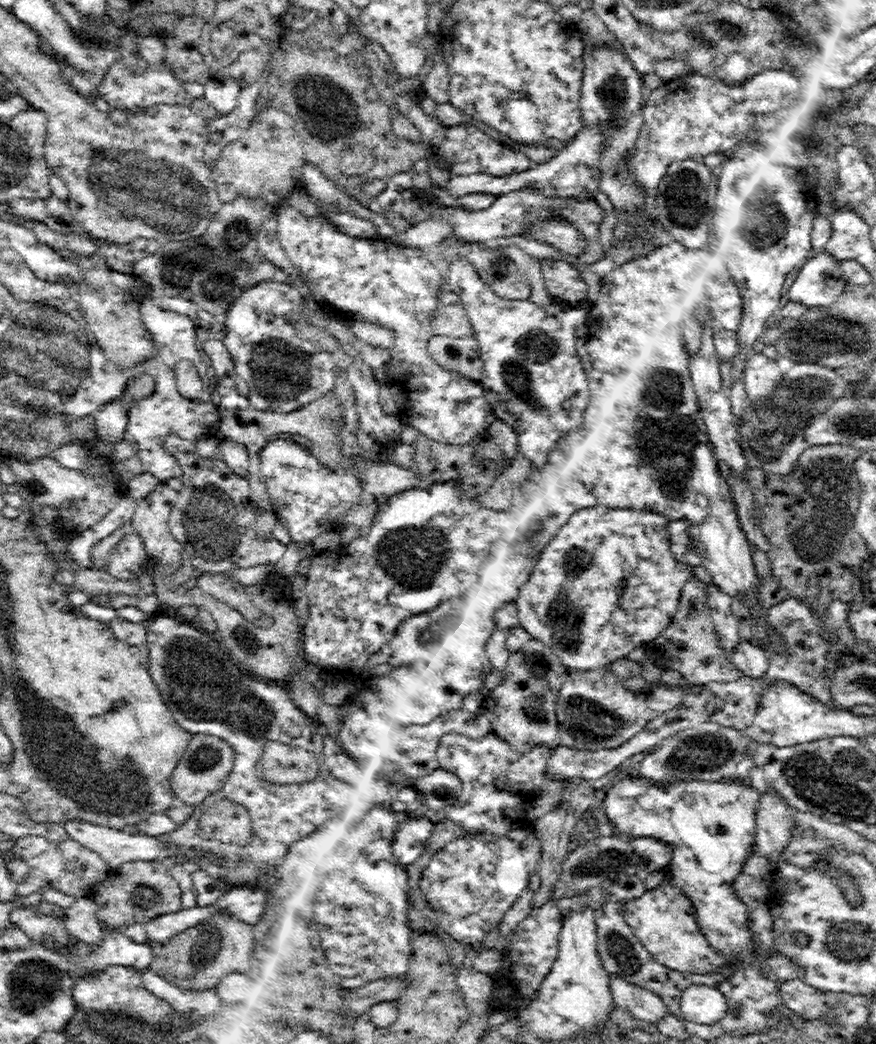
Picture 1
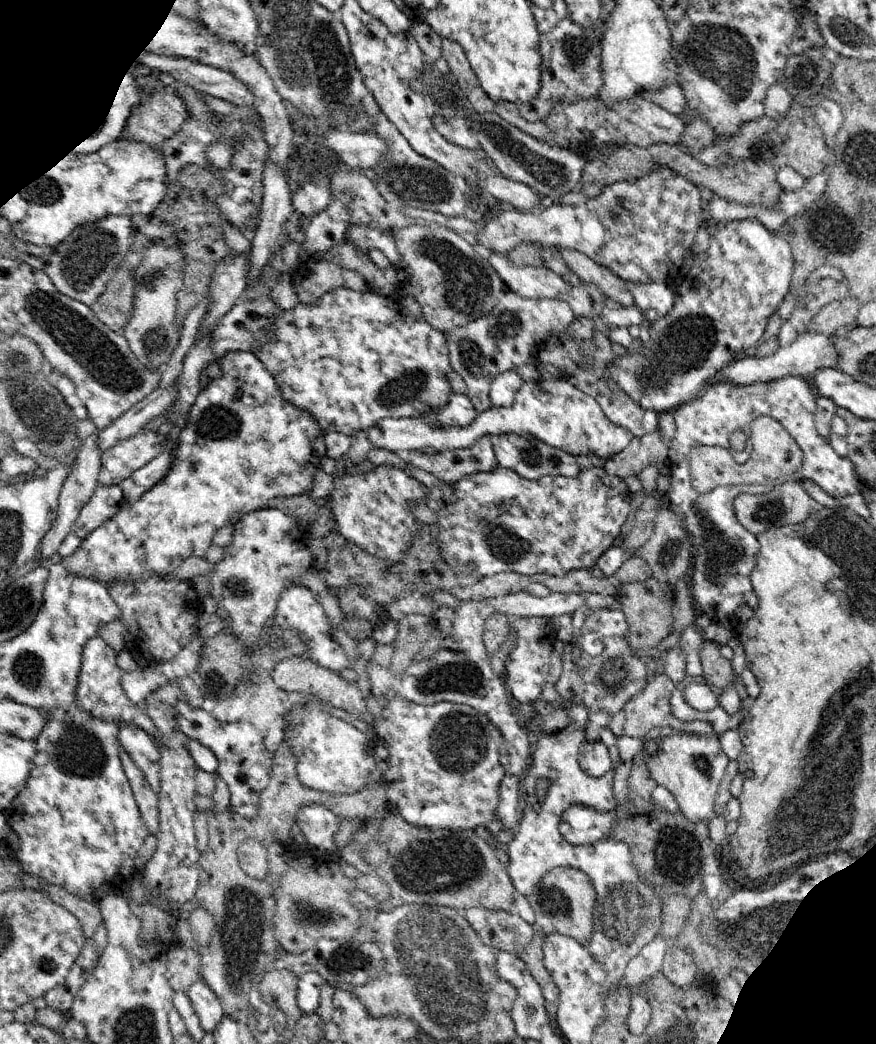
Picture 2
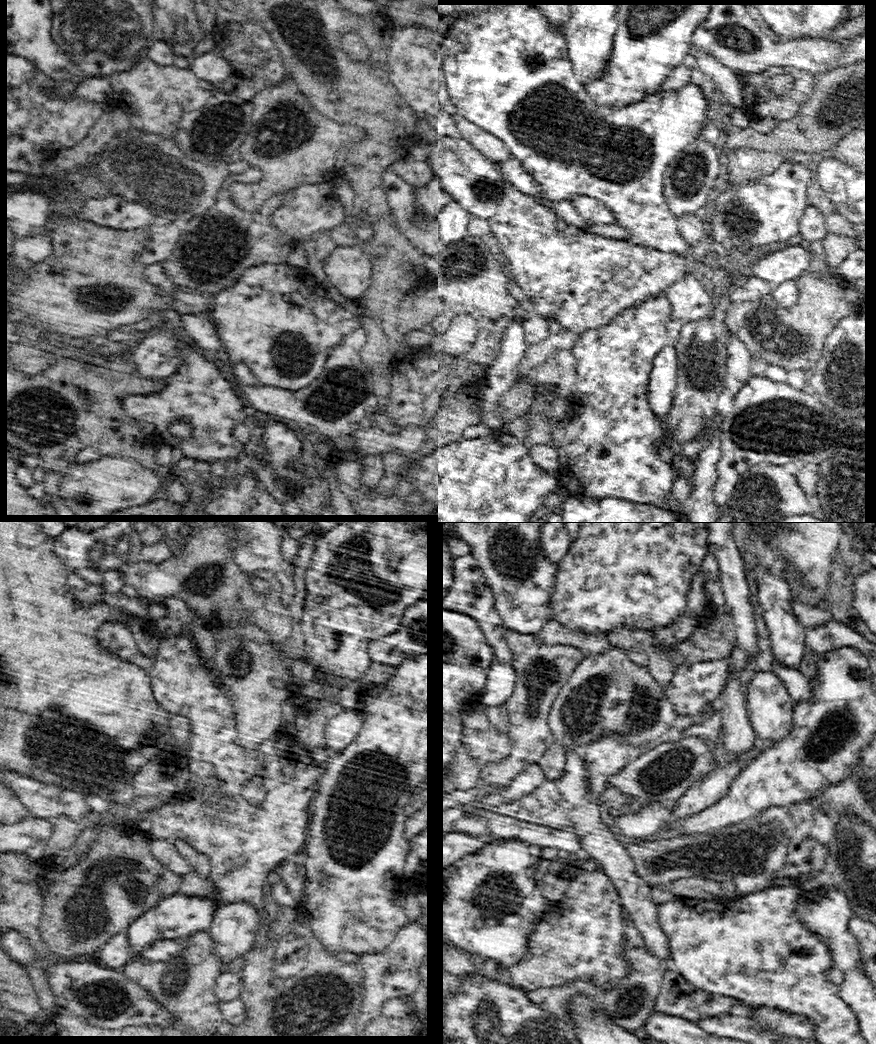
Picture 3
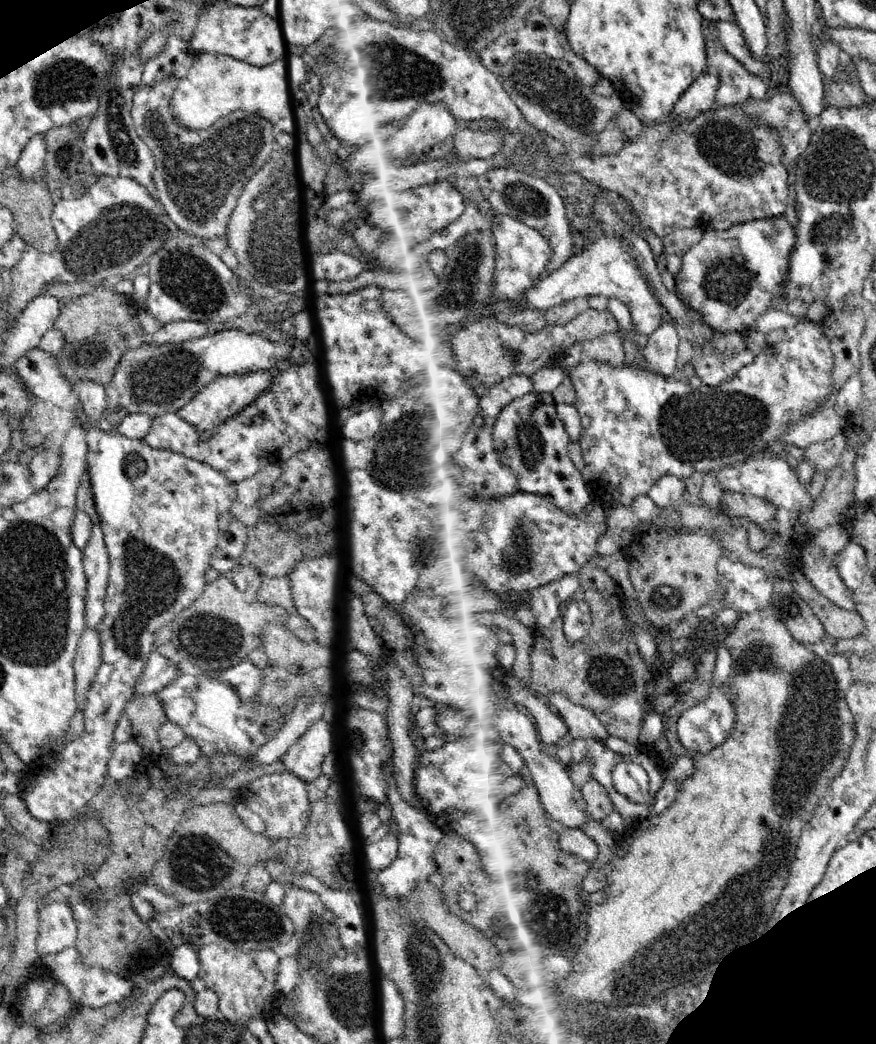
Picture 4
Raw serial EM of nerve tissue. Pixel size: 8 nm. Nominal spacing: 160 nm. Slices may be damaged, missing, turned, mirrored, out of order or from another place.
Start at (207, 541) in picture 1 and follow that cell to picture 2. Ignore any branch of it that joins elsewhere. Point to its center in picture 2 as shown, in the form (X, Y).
(601, 673)

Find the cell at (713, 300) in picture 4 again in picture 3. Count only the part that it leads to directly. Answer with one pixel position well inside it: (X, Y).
(487, 904)

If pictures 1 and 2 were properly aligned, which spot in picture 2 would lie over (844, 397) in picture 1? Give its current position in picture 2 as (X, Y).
(54, 348)

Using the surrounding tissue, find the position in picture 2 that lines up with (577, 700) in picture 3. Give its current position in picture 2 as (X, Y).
(461, 307)

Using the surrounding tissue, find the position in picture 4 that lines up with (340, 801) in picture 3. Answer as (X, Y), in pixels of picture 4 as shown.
(721, 444)

